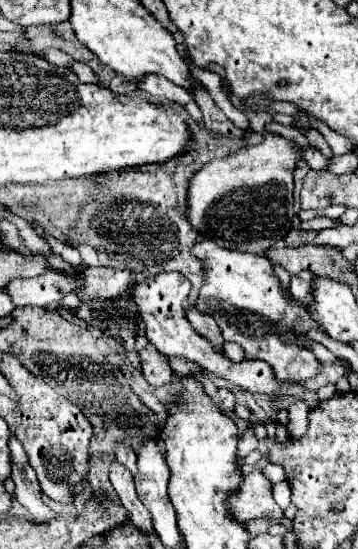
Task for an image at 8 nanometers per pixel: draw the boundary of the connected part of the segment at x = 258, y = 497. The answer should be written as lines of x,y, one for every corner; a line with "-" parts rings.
253,469
251,473
243,475
243,483
227,499
227,509
231,511
231,517
239,523
245,523
255,517
283,517
283,511
277,507
271,495
271,481
259,469

